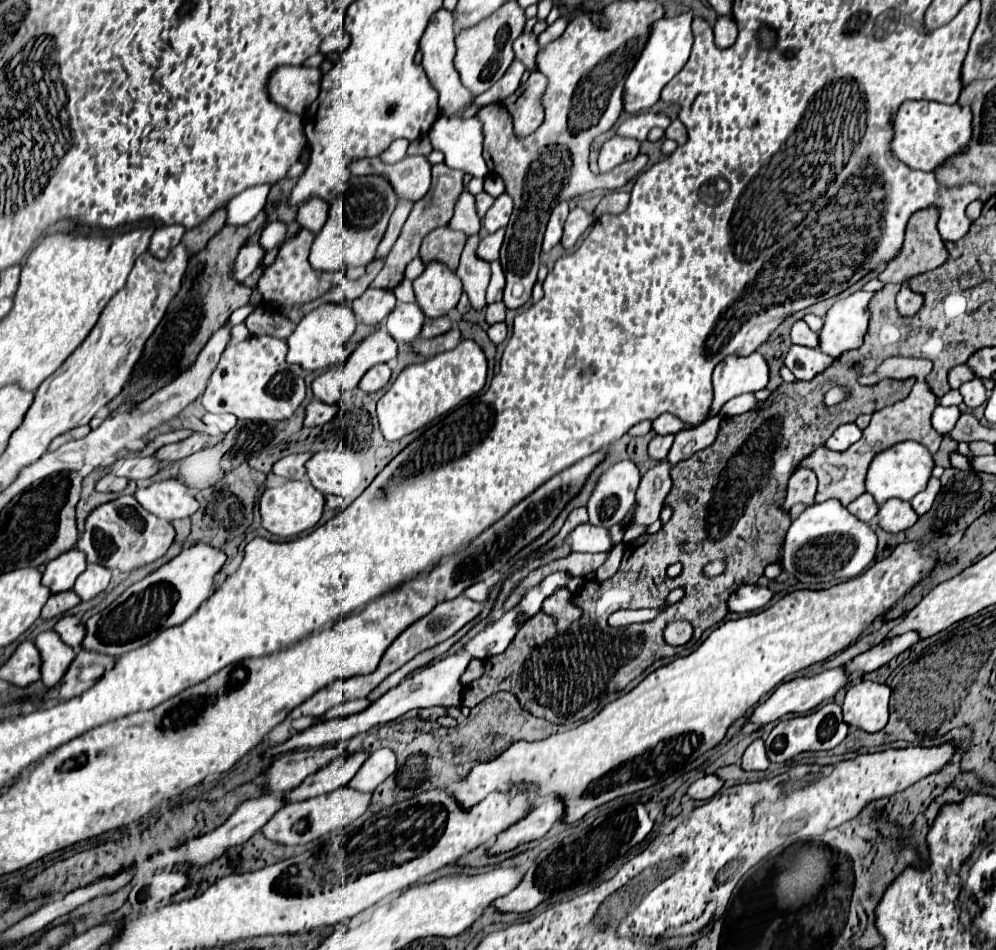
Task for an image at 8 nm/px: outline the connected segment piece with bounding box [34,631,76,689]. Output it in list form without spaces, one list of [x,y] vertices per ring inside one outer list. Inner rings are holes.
[[[56,631],[40,633],[34,643],[42,655],[42,661],[44,661],[42,683],[48,689],[56,687],[60,683],[60,679],[64,677],[64,673],[68,671],[70,663],[74,661],[76,653],[68,645],[64,645],[64,641],[60,641]]]

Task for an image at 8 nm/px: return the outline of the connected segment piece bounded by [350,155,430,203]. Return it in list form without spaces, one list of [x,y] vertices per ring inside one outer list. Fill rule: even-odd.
[[[378,157],[360,159],[352,163],[352,175],[380,175],[384,177],[398,201],[420,201],[430,189],[430,163],[426,157],[404,157],[402,161],[388,165],[382,163]]]

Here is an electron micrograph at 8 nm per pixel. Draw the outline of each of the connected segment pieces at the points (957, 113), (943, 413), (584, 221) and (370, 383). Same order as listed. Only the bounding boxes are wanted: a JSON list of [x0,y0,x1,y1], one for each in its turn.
[[894,101,972,171],[932,405,960,435],[562,209,595,249],[360,365,390,393]]

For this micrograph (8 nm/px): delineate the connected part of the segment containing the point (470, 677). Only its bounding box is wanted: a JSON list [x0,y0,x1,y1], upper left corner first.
[464,661,484,685]

